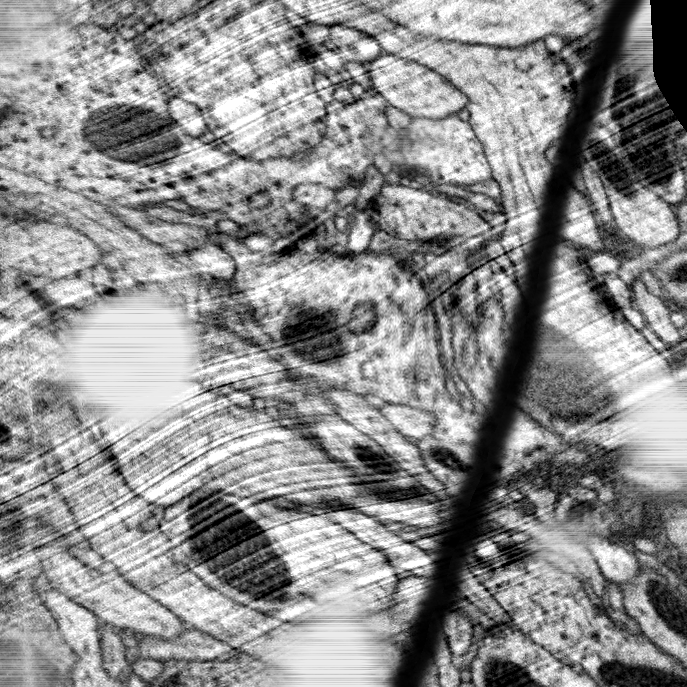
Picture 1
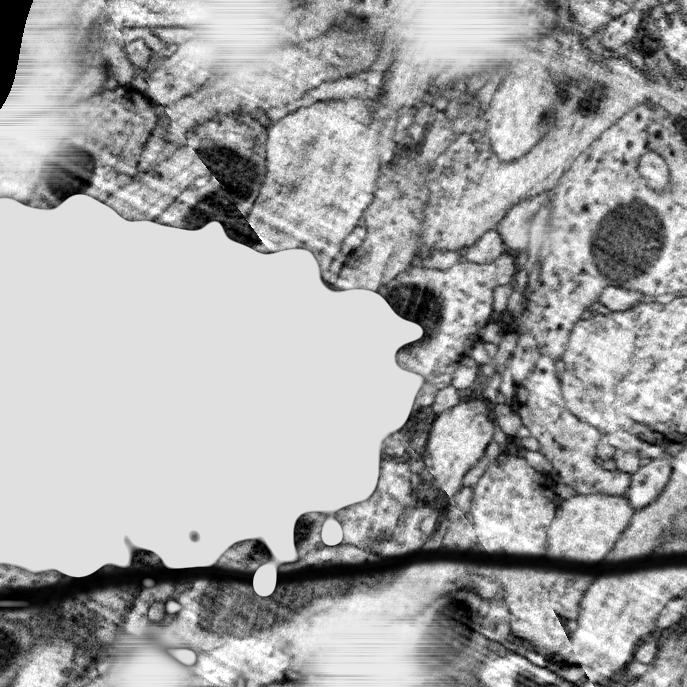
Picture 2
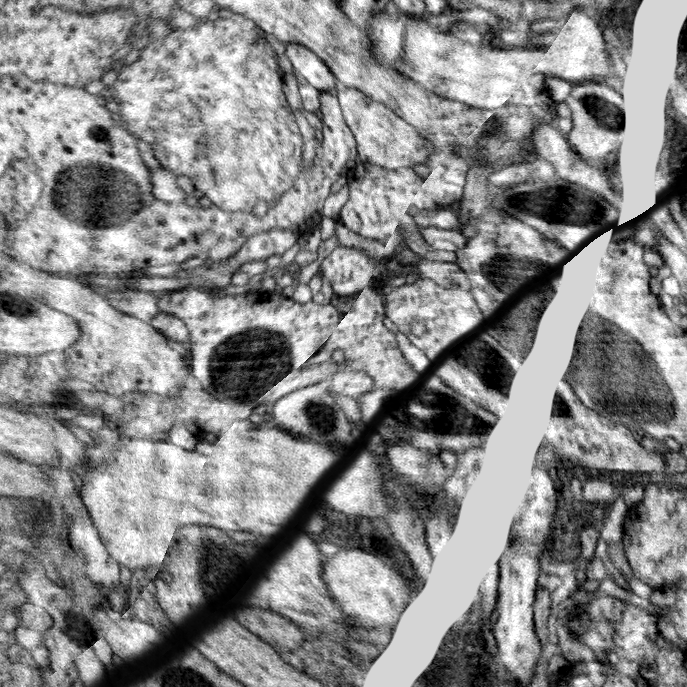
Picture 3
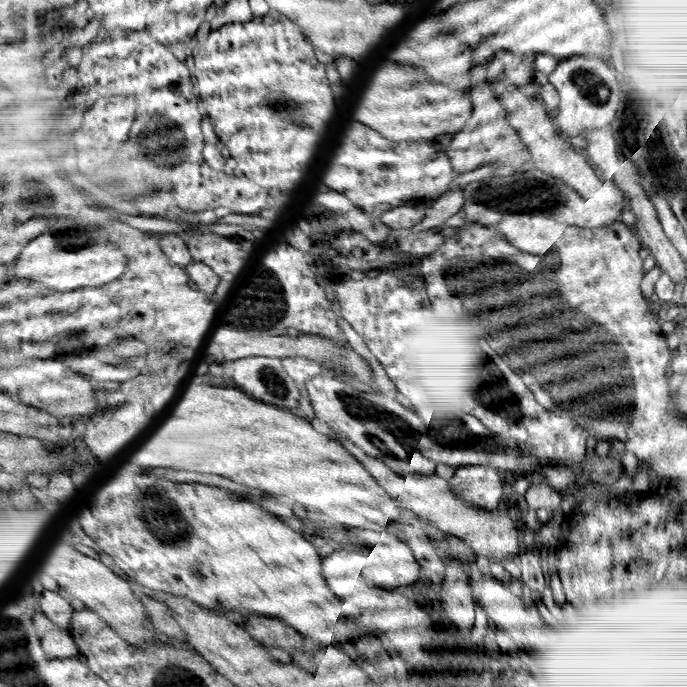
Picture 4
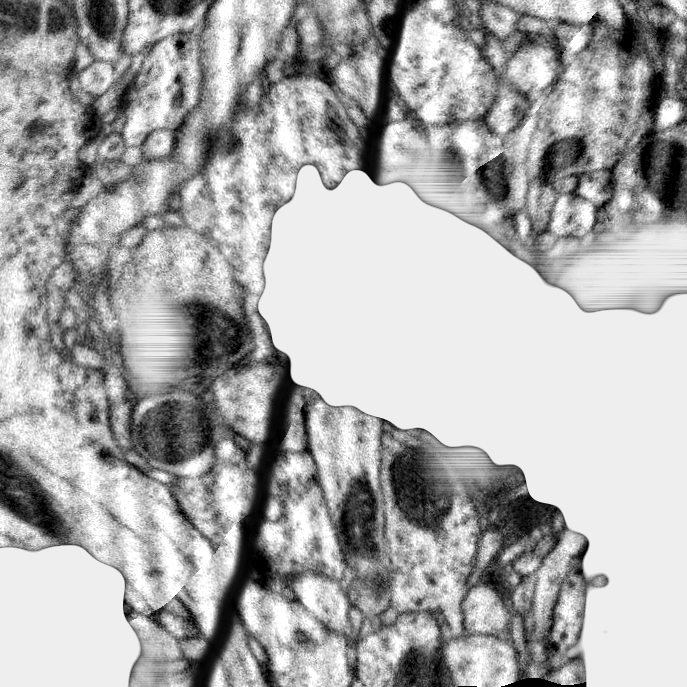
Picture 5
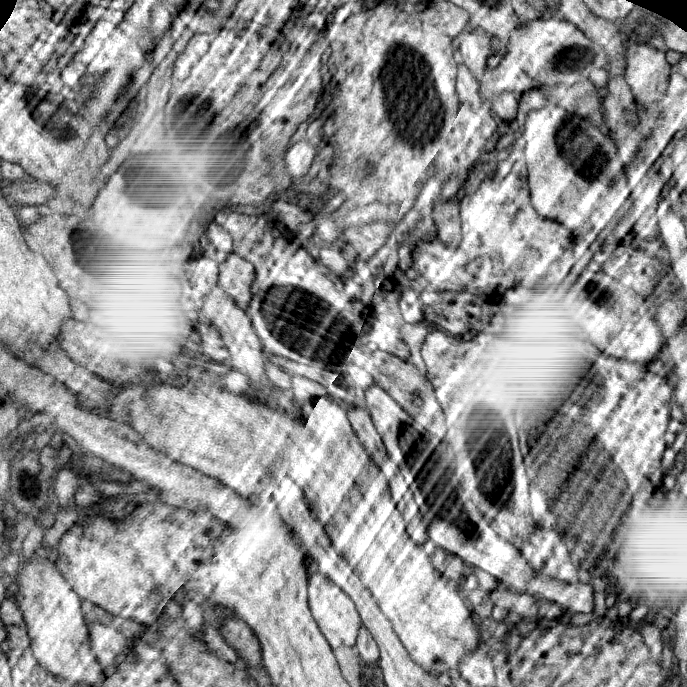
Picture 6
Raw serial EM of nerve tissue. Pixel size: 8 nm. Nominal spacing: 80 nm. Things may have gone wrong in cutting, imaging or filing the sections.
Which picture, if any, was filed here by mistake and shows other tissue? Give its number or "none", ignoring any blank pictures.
5

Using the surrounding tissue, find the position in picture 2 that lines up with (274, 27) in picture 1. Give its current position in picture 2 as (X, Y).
(681, 413)

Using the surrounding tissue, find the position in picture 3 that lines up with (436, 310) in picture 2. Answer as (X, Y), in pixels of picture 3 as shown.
(233, 345)

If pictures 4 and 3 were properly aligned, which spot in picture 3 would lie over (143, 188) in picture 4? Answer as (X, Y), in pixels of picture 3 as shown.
(86, 250)

